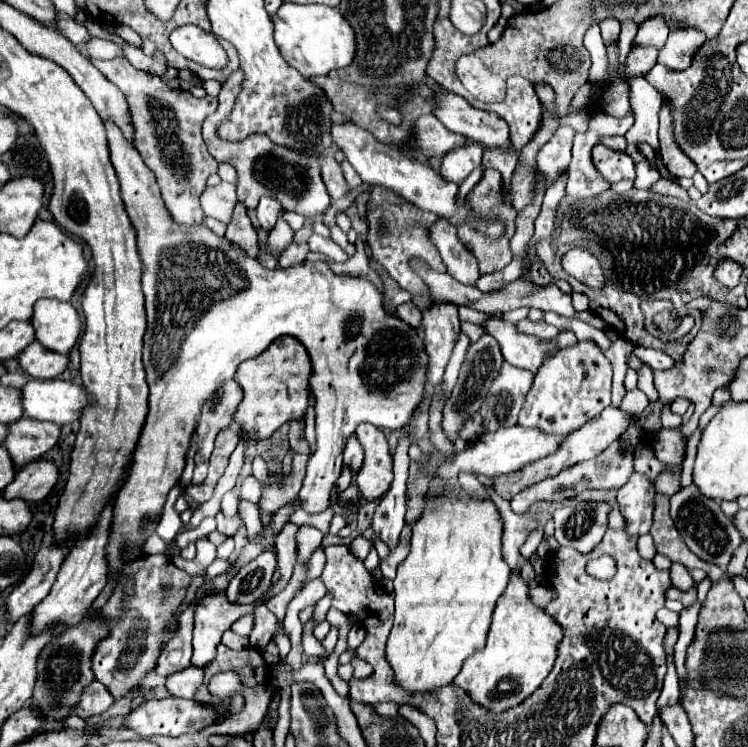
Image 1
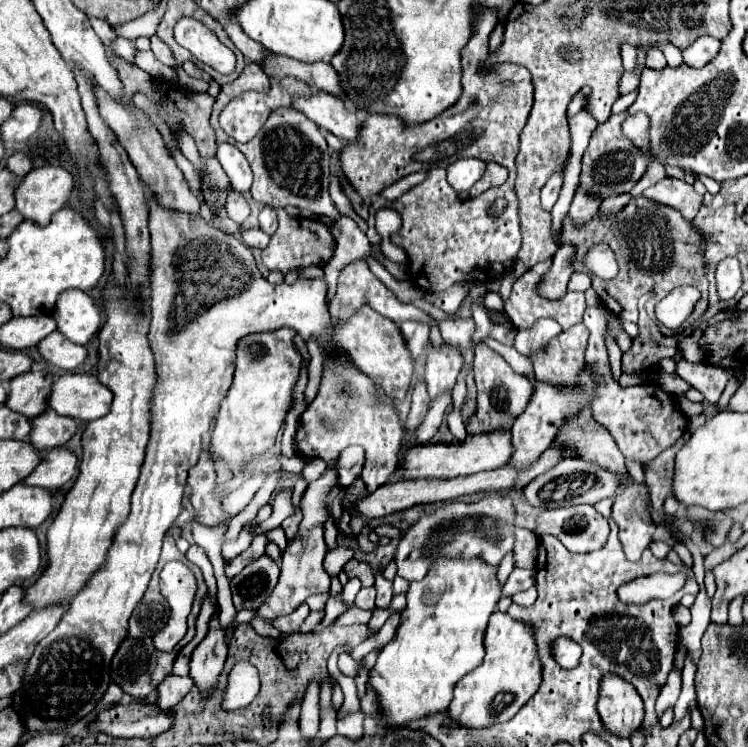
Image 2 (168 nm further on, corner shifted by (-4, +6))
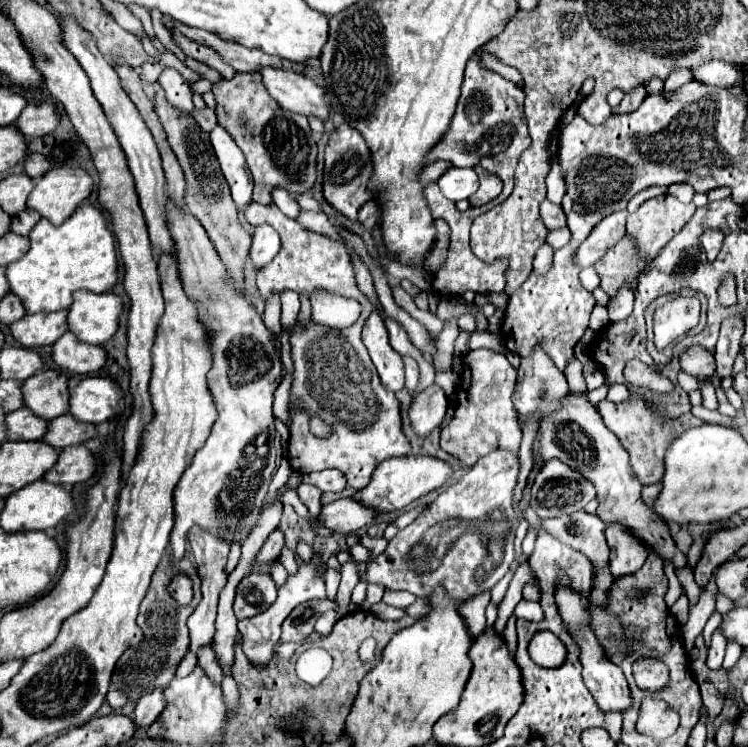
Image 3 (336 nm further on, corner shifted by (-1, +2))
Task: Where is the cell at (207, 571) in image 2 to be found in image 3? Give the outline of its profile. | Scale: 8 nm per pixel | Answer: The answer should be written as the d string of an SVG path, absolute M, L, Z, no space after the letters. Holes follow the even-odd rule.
M205 647L205 651L201 651L199 655L199 667L205 671L205 675L215 683L221 685L223 675L221 675L221 667L217 667L217 657L213 655L213 647Z

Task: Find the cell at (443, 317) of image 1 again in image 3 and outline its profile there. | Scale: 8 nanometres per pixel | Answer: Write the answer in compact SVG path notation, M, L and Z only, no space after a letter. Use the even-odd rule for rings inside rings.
M437 385L417 393L409 407L409 419L411 419L411 427L415 435L421 439L429 437L431 431L441 425L447 405L449 405L447 395Z

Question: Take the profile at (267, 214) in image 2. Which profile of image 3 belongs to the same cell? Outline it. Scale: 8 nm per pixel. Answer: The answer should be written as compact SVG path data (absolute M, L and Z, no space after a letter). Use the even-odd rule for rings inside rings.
M267 225L257 227L253 233L253 243L249 247L249 257L255 271L261 271L263 267L267 267L279 249L281 249L281 243L279 243L277 231L273 231Z

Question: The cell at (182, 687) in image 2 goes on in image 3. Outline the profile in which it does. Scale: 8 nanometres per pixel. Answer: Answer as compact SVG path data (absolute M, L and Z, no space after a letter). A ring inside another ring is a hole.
M151 691L147 695L143 695L137 705L135 705L135 711L131 715L133 723L137 725L137 729L147 729L153 719L157 719L157 713L161 713L161 707L165 707L165 699L161 695L161 691Z

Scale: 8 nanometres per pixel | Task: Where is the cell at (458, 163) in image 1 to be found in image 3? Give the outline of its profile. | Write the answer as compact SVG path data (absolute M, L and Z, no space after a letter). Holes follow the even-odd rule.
M451 167L447 173L443 173L439 177L439 187L441 187L441 193L457 203L461 199L469 199L477 187L479 187L479 177L477 173L471 169L471 167L465 167L465 169L459 169L459 167Z

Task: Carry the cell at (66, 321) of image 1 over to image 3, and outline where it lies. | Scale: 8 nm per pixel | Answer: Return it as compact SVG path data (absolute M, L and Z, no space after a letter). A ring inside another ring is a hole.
M77 291L69 307L69 331L85 343L103 345L119 327L123 299L113 293Z

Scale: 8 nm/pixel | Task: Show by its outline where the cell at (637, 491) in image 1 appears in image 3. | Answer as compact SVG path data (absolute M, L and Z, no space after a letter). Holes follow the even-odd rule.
M607 527L607 545L611 553L611 573L615 579L637 573L649 555L649 551L645 551L633 535L625 535L621 527Z

